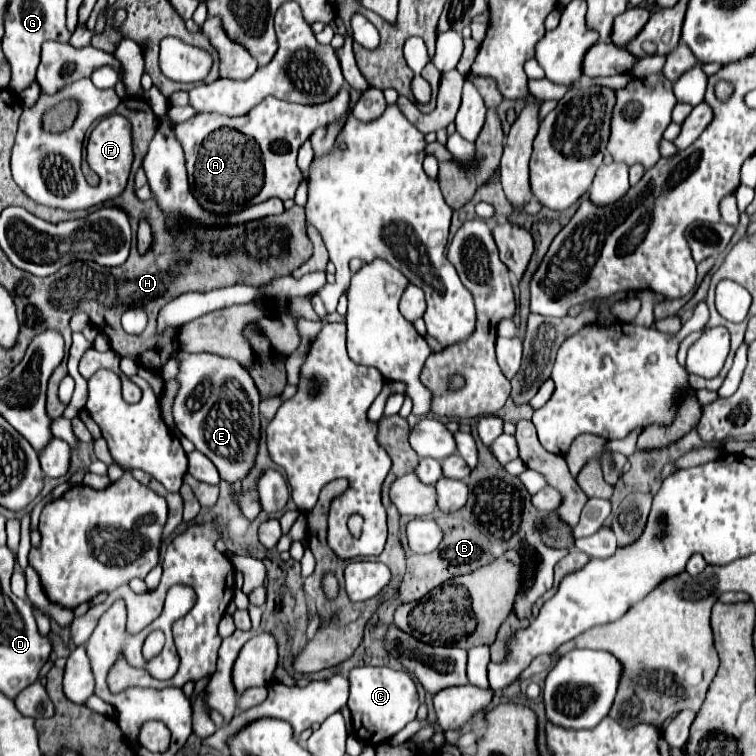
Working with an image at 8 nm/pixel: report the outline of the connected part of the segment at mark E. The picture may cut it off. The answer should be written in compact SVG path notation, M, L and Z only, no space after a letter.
M179 351L181 357L181 369L179 369L179 393L175 397L173 405L173 417L175 425L181 435L185 435L197 451L207 455L211 463L217 467L221 479L229 485L241 483L249 471L255 467L255 457L259 449L261 439L261 423L257 423L259 415L259 391L255 387L255 381L251 379L249 371L245 371L237 361L213 355L213 353L185 353Z

